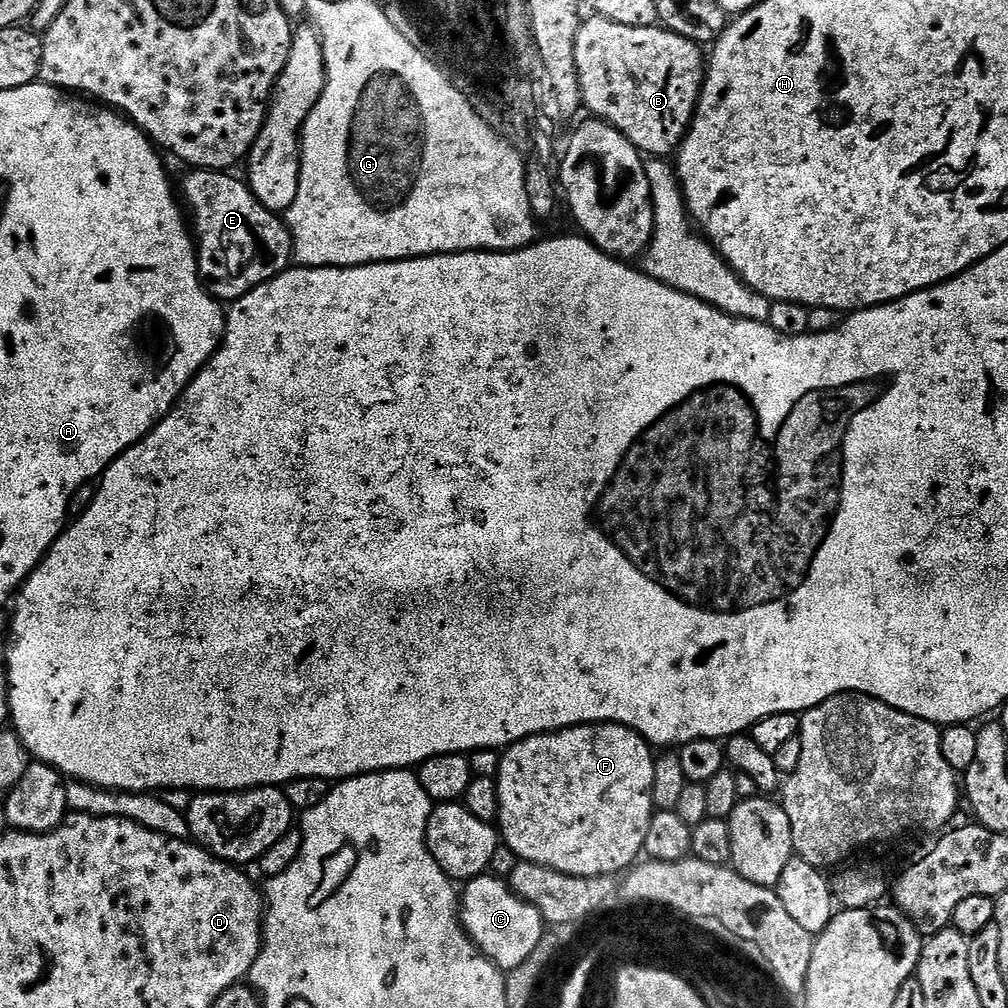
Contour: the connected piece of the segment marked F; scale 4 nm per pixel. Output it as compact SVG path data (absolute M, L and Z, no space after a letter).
M576 724L573 728L562 728L559 732L541 732L538 736L527 736L525 740L509 744L503 749L495 775L498 786L498 835L503 847L514 850L517 860L534 862L538 866L546 866L550 870L558 870L562 874L578 878L615 877L616 872L623 873L631 869L641 859L646 842L646 829L650 827L650 818L654 811L652 787L655 761L653 745L643 736L639 736L633 728L621 724Z

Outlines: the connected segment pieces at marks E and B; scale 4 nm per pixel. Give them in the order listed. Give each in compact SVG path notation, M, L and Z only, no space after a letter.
M205 168L189 171L187 174L189 176L184 180L182 200L190 217L190 231L195 240L196 265L209 296L216 297L220 302L231 302L288 271L294 257L292 235L283 215L262 206L262 202L258 202L247 183L241 177L239 180L238 177L232 176L236 174L211 172Z
M595 14L580 25L574 57L583 107L623 134L641 153L668 158L684 143L706 75L701 45L663 26L618 26Z

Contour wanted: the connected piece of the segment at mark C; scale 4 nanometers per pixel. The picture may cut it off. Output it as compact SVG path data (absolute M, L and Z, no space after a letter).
M485 874L475 876L463 885L462 895L458 900L460 906L460 923L468 937L476 943L486 959L492 961L501 972L513 972L538 947L538 942L546 935L546 925L542 914L530 906L510 887L507 879Z

